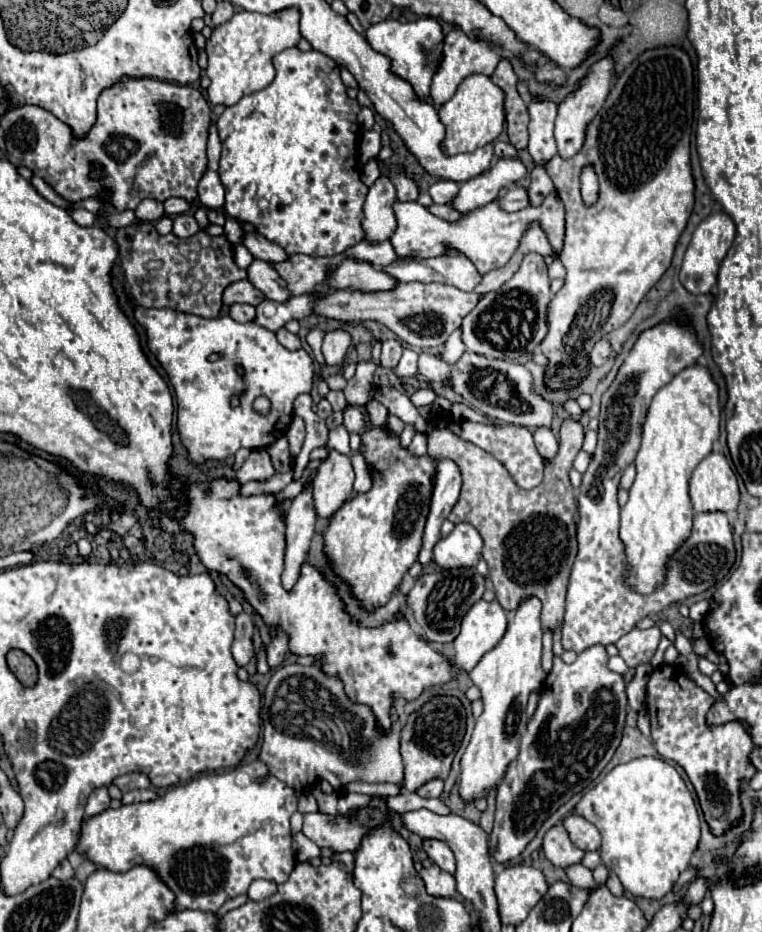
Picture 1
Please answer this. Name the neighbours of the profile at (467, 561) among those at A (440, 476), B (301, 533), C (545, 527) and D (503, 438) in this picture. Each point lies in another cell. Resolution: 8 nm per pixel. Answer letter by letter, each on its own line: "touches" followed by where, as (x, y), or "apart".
A: touches (433, 550)
B: apart
C: touches (478, 533)
D: apart

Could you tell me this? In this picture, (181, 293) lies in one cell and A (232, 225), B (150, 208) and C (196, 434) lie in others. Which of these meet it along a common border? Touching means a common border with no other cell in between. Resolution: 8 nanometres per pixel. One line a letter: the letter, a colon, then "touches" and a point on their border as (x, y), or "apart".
A: touches (228, 240)
B: touches (144, 220)
C: touches (177, 311)

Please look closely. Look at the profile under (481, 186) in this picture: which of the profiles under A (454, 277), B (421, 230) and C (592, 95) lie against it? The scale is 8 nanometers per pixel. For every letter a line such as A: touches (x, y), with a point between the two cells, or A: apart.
A: apart
B: touches (482, 206)
C: apart

